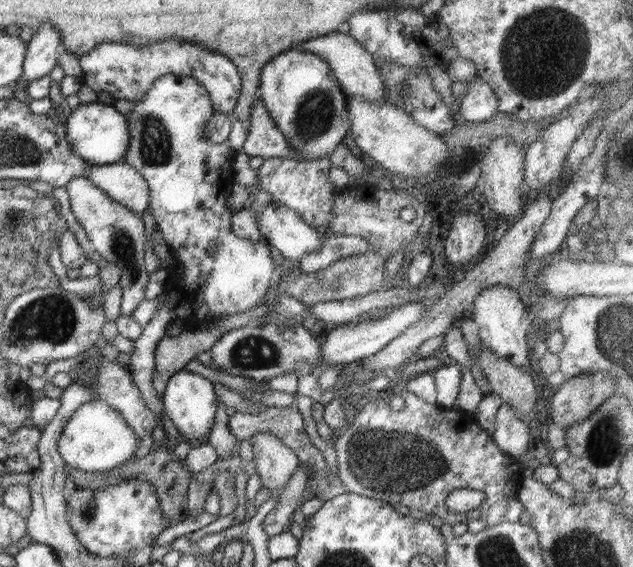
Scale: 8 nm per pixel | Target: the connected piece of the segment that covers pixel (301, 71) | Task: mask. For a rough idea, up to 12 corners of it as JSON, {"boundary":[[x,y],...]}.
{"boundary":[[294,47],[257,95],[301,162],[349,134],[330,65]]}

